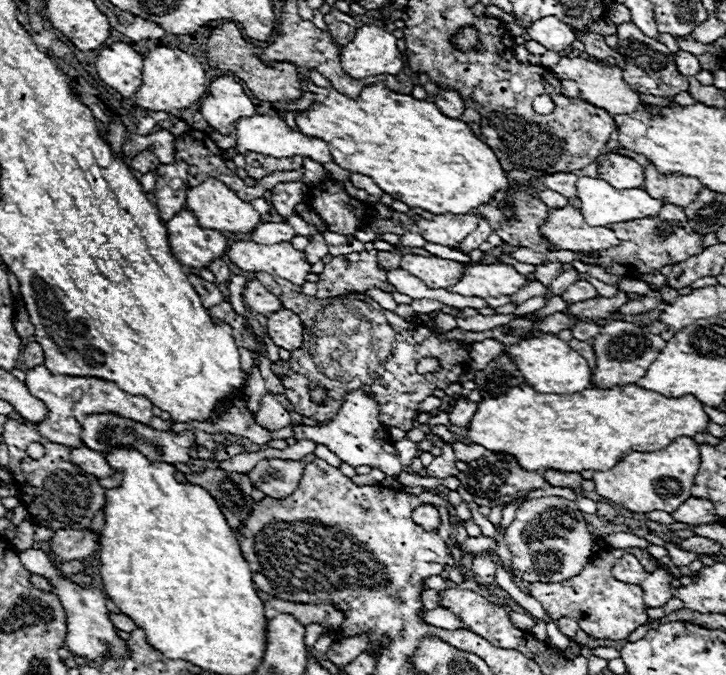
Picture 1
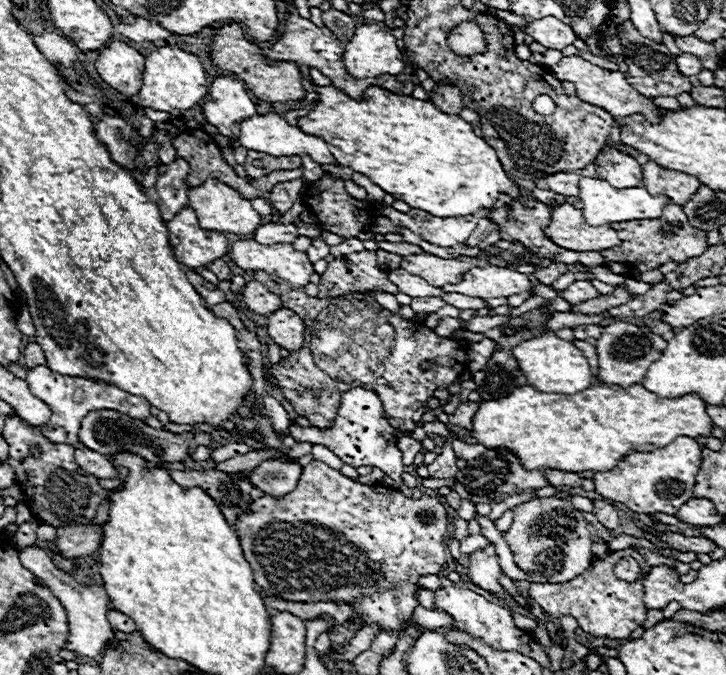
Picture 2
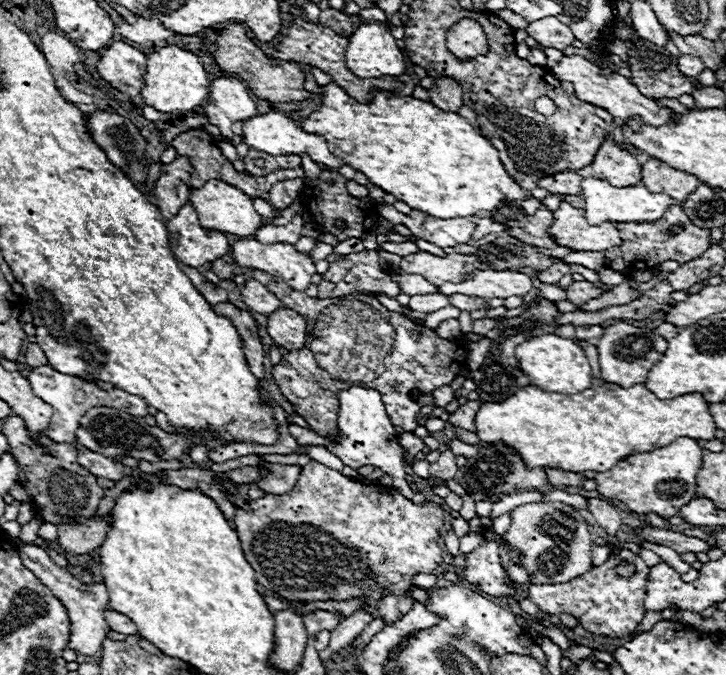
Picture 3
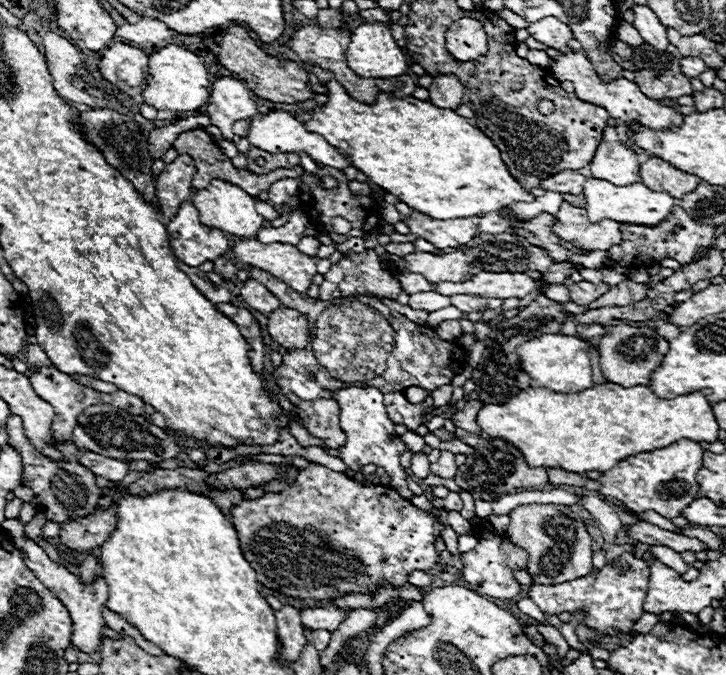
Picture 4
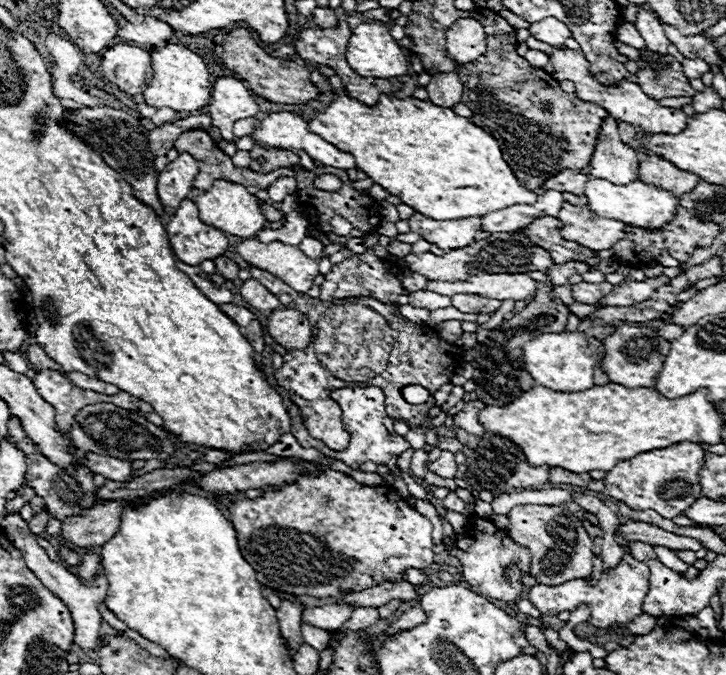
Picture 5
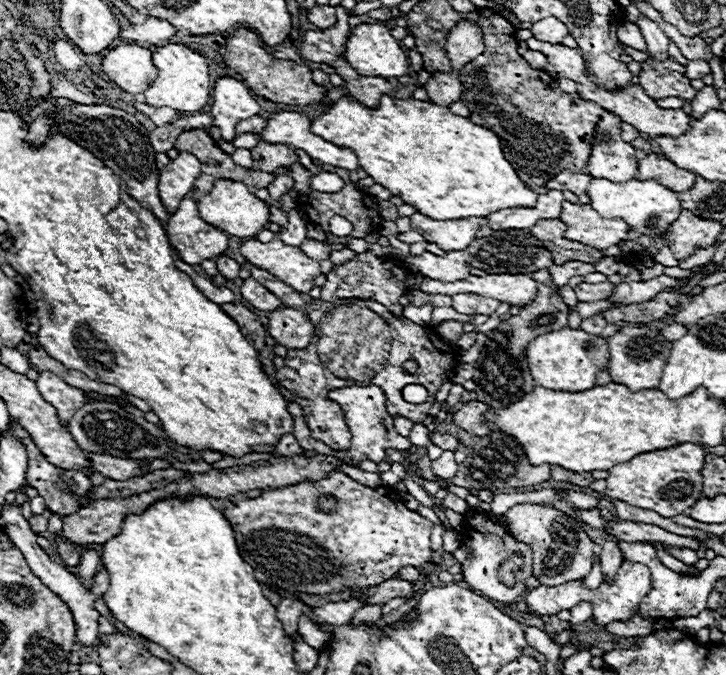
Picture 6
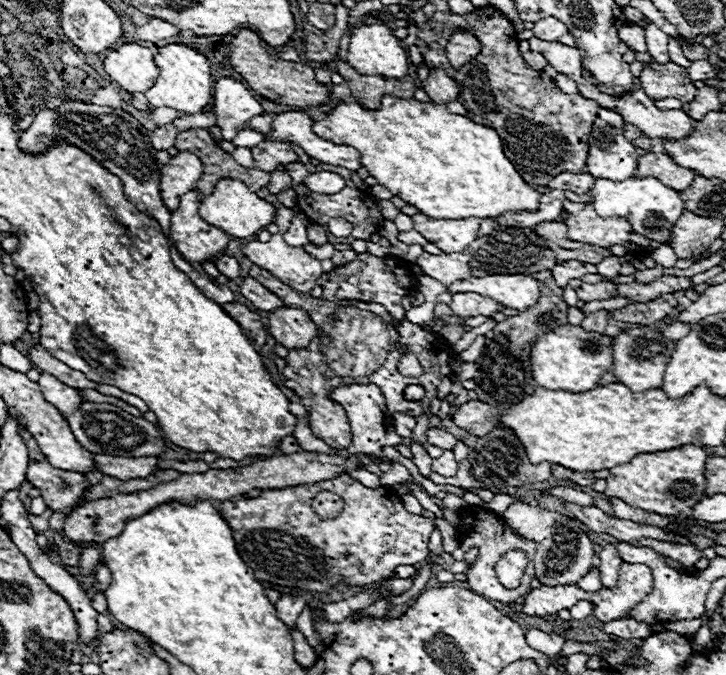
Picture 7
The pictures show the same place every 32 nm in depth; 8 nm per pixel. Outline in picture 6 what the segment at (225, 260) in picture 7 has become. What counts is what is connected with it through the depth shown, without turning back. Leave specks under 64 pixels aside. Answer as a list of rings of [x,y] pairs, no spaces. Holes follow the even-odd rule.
[[[218,256],[218,258],[216,258],[216,266],[218,266],[218,272],[220,272],[224,278],[228,278],[228,280],[238,278],[240,266],[238,266],[236,260],[226,258],[226,256]]]

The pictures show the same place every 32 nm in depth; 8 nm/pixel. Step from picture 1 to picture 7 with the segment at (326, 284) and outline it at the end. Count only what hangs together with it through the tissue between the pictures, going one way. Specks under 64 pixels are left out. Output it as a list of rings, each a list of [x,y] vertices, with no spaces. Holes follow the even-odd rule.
[[[368,252],[358,254],[356,260],[344,264],[344,266],[336,266],[330,274],[328,274],[328,286],[330,290],[336,288],[336,292],[332,292],[338,300],[362,300],[362,302],[378,302],[382,306],[386,306],[386,310],[390,312],[392,319],[400,322],[405,318],[405,310],[400,304],[400,300],[408,294],[406,288],[400,286],[398,278],[394,276],[394,272],[386,266],[384,258],[372,256]]]

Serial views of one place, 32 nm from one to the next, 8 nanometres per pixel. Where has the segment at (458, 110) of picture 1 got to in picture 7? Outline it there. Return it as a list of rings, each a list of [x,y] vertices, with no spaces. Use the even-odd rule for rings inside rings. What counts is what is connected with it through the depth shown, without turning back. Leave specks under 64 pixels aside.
[[[430,70],[428,80],[422,84],[426,94],[430,96],[432,102],[436,104],[448,104],[452,100],[458,100],[460,96],[460,86],[454,78],[450,78],[444,70]]]

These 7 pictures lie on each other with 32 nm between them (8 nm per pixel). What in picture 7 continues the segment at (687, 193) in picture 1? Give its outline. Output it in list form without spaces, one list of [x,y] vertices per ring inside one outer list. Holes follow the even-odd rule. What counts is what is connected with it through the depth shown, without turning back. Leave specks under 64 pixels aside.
[[[646,152],[642,158],[638,158],[636,168],[638,178],[658,178],[664,186],[670,186],[672,190],[686,190],[686,186],[692,184],[696,174],[692,170],[680,168],[668,154],[664,152]]]

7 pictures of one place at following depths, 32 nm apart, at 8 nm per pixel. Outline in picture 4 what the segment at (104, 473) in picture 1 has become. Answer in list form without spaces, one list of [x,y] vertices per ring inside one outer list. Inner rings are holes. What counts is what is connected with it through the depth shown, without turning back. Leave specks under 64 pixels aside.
[[[36,368],[30,376],[30,382],[34,386],[34,392],[46,400],[50,406],[54,406],[54,420],[52,420],[52,436],[58,440],[58,442],[72,442],[72,430],[78,426],[78,414],[82,414],[88,406],[94,406],[94,404],[110,404],[110,406],[116,406],[116,408],[122,408],[130,414],[138,414],[138,416],[144,416],[144,400],[138,398],[138,396],[132,396],[132,394],[126,394],[124,390],[116,390],[112,394],[104,394],[104,392],[98,392],[90,386],[82,386],[78,384],[72,376],[68,374],[62,374],[58,372],[56,368]],[[84,450],[80,456],[78,456],[78,462],[82,466],[86,466],[92,474],[96,476],[104,476],[112,482],[120,482],[126,474],[128,474],[128,468],[126,464],[120,464],[118,460],[114,458],[106,458],[106,456],[100,456],[96,452],[90,452],[90,450]]]

